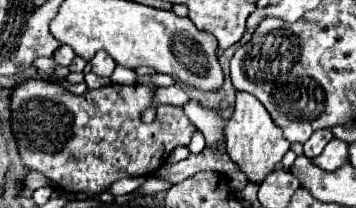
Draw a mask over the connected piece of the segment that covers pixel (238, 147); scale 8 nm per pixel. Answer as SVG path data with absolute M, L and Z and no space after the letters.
M250 93L236 95L234 115L226 125L226 145L230 159L240 165L240 169L248 175L248 181L262 181L290 149L290 141L282 137L282 129L274 123L274 119L270 119L266 107Z

